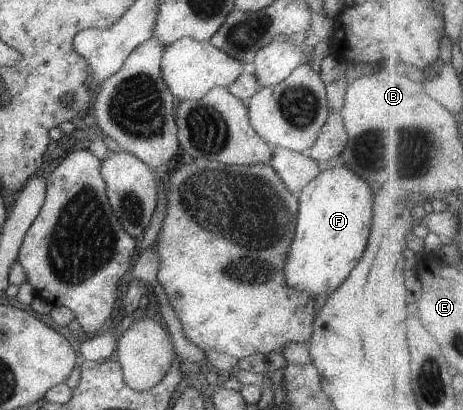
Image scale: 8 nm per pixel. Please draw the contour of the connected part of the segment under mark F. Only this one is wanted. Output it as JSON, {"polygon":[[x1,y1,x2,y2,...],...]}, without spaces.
{"polygon":[[334,161,328,169,318,172,301,191,296,194,297,214,295,232,288,250,288,261,284,265,284,277,287,286,308,292,311,296,331,294,348,273,354,269,367,244,371,228,373,195,375,188,361,177,352,173,344,164]]}

